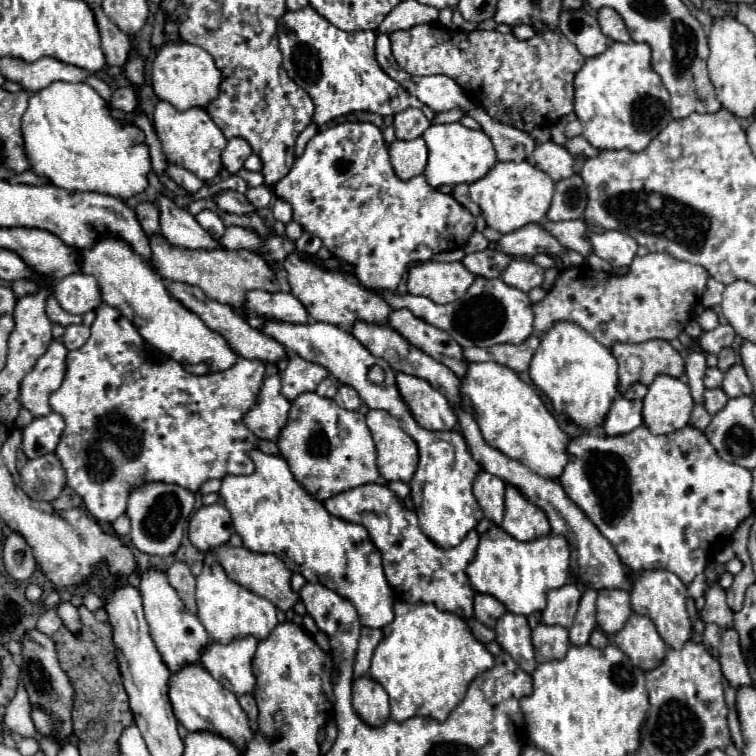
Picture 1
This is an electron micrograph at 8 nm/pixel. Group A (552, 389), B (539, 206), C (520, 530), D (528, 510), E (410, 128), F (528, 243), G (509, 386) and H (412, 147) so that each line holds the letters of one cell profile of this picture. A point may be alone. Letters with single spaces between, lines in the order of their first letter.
A
B
C D
E
F
G
H

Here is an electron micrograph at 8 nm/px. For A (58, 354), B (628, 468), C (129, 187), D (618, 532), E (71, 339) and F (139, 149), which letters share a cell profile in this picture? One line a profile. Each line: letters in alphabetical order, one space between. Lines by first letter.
A
B D
C F
E

